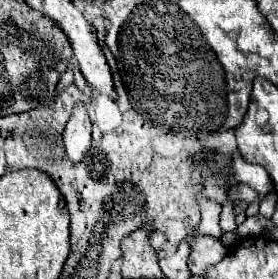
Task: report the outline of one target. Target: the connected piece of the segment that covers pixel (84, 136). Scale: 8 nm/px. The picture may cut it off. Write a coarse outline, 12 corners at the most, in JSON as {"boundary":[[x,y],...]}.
{"boundary":[[77,105],[63,131],[65,157],[79,165],[91,149],[91,121]]}

